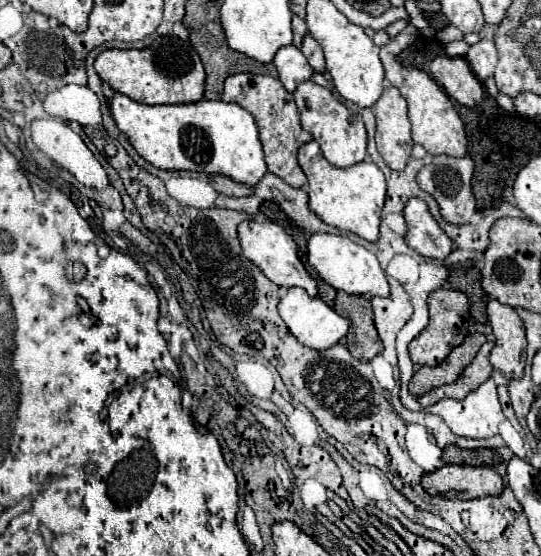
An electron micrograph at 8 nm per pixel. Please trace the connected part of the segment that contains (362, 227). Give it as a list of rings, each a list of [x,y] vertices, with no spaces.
[[[315,140],[299,148],[299,166],[309,182],[309,208],[329,226],[355,232],[369,242],[379,238],[381,208],[385,202],[385,176],[373,162],[359,162],[349,168],[329,164]]]

